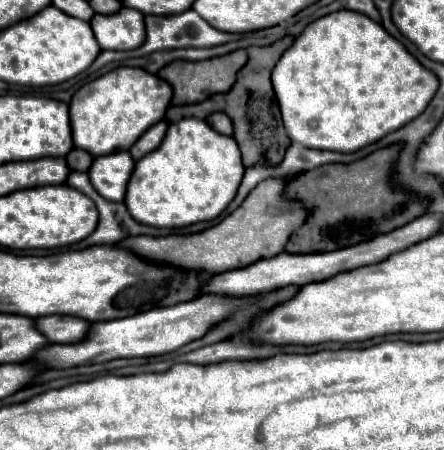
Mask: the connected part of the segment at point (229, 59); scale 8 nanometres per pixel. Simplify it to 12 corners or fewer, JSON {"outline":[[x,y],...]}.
{"outline":[[246,50],[200,62],[174,60],[158,76],[174,88],[172,104],[228,92]]}

